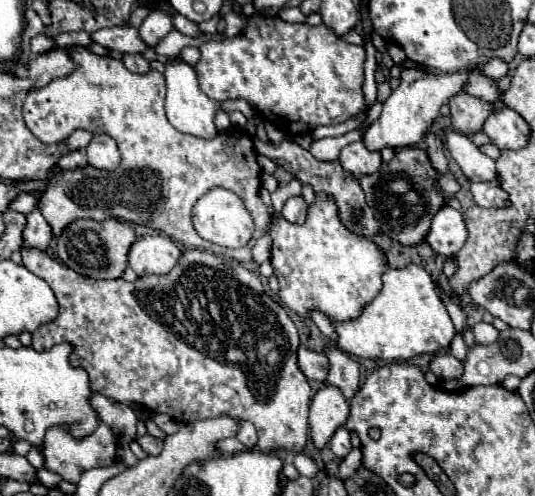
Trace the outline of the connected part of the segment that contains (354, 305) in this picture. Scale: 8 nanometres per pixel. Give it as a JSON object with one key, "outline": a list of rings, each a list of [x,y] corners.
{"outline":[[[316,193],[314,203],[308,207],[308,217],[302,225],[286,221],[282,215],[270,215],[268,235],[272,239],[272,257],[270,263],[274,267],[274,275],[280,281],[280,299],[302,319],[308,319],[312,311],[326,313],[326,317],[334,321],[352,321],[360,317],[364,307],[380,293],[382,275],[388,271],[384,251],[368,237],[350,231],[340,223],[338,205],[328,193]]]}

